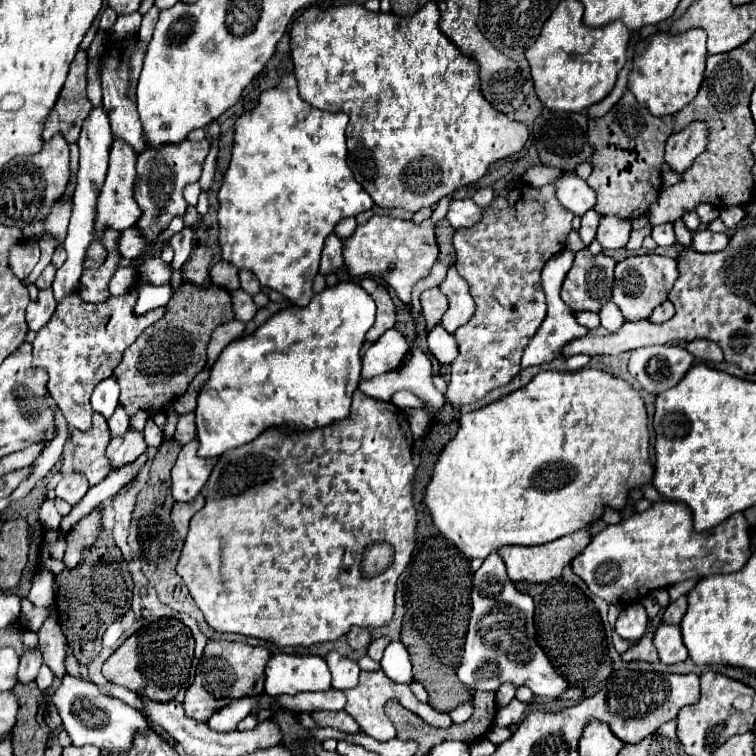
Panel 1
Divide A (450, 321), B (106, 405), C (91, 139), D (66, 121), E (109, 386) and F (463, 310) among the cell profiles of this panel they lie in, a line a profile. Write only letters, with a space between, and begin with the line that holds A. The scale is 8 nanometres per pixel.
A F
B E
C
D

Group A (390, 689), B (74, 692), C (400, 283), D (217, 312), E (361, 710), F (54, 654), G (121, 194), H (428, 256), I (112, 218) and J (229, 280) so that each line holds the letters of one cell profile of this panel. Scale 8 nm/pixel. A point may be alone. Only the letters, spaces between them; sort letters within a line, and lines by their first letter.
A E
B
C H
D
F
G I
J

